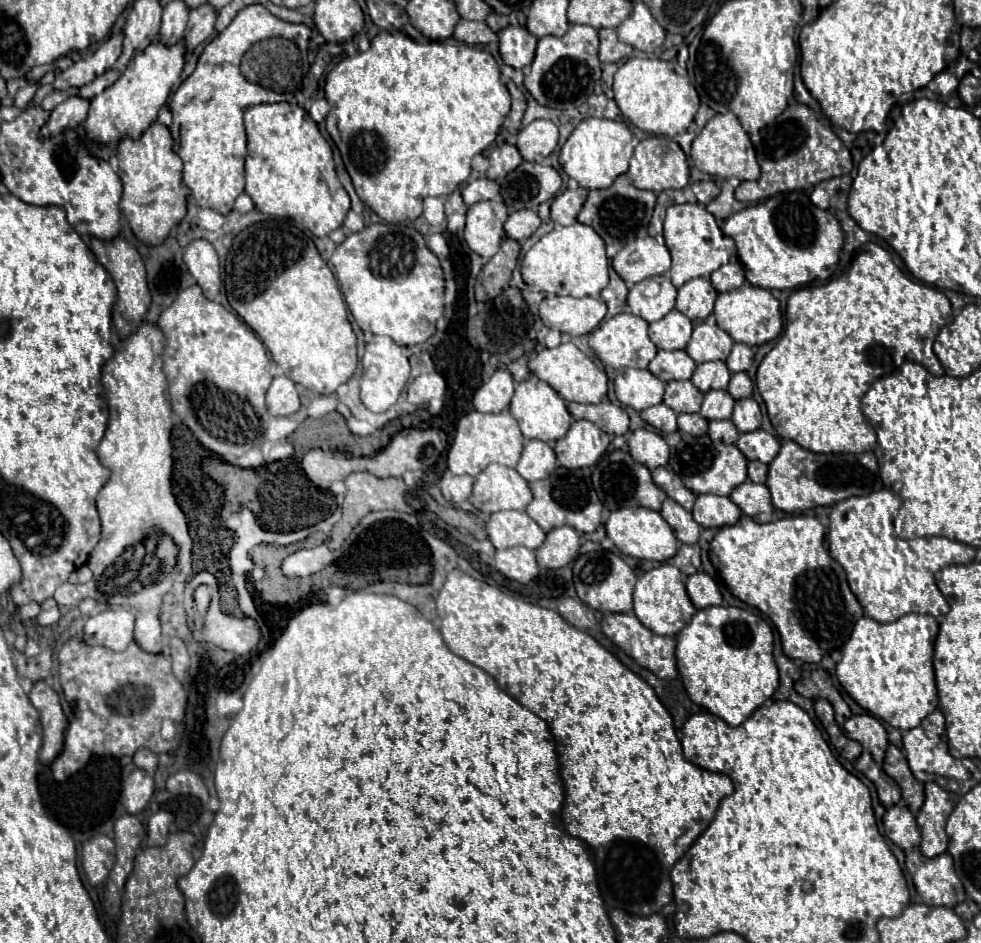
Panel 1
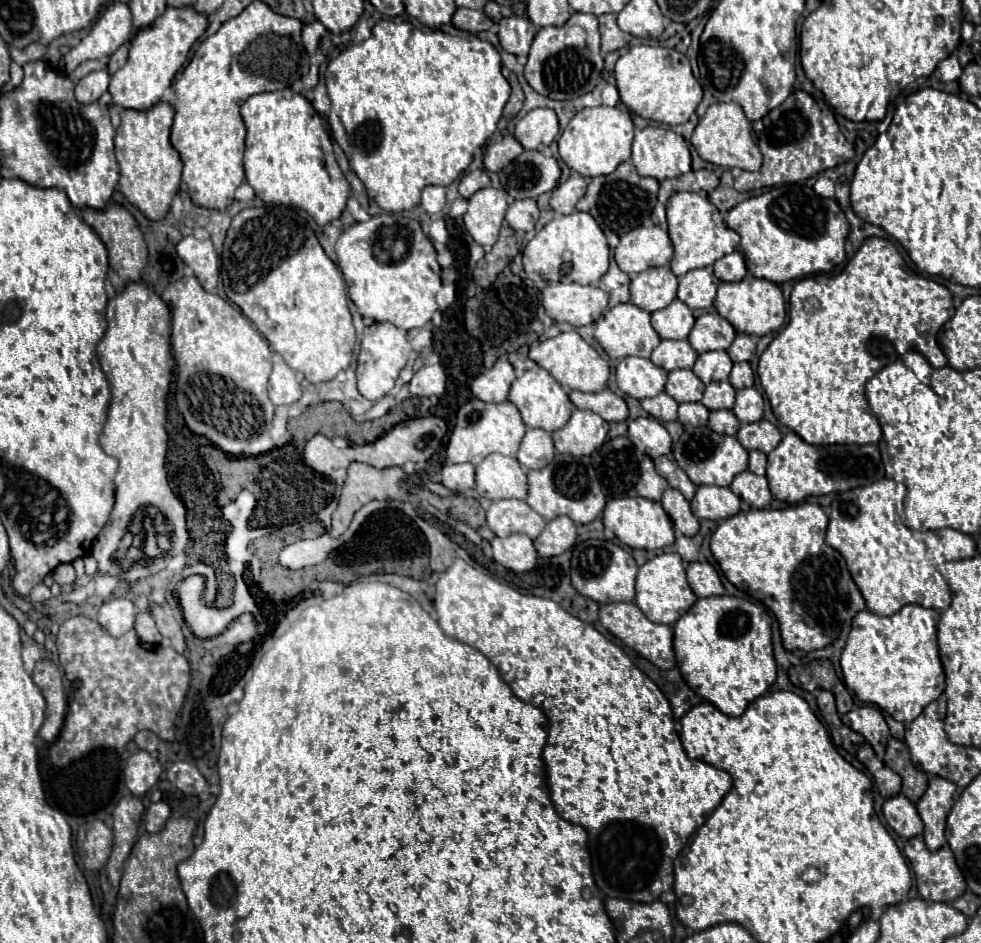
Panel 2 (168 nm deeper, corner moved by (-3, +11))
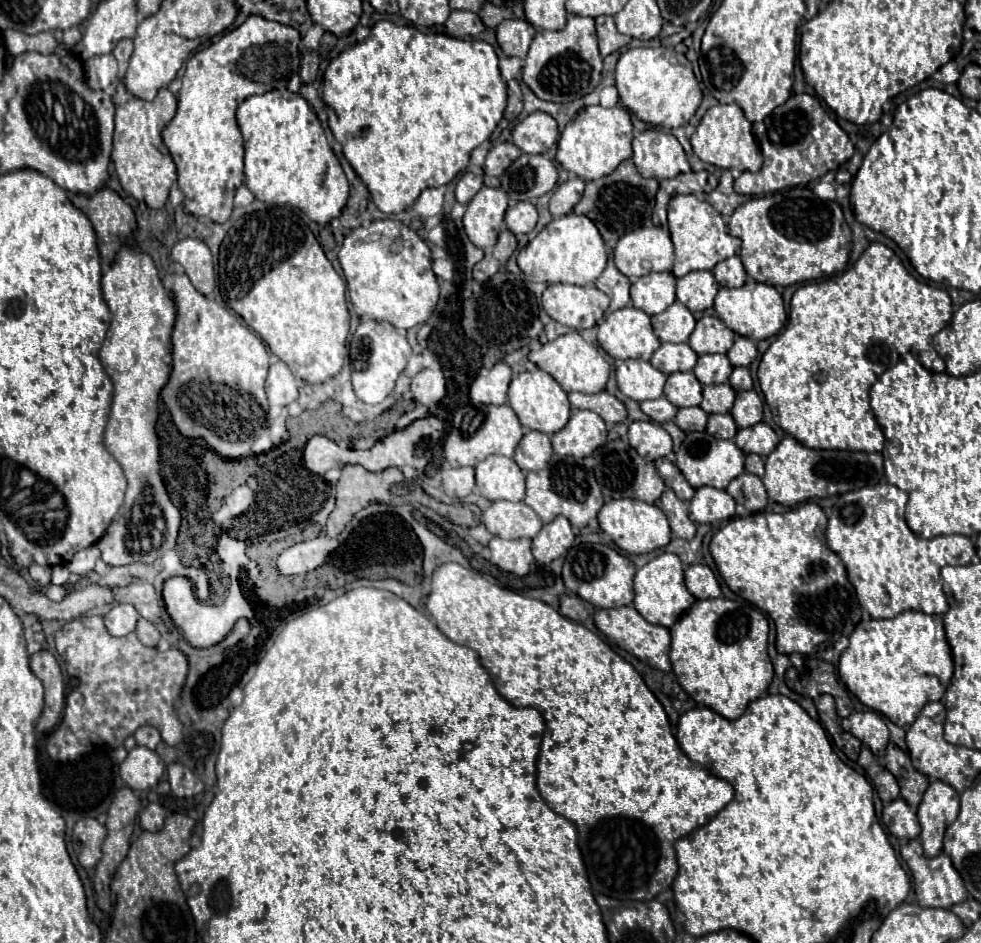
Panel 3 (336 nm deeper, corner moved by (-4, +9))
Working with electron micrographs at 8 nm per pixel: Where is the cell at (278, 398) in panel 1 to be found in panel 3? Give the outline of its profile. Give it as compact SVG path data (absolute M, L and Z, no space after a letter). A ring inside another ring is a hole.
M277 360L275 364L271 364L269 376L265 382L265 392L267 392L269 402L277 406L289 406L291 402L297 400L299 396L297 378L291 374L285 362Z

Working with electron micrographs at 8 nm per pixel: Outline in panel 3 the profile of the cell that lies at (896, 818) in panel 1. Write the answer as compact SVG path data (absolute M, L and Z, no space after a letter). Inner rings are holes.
M903 798L885 804L881 820L895 838L917 838L921 832L915 810Z

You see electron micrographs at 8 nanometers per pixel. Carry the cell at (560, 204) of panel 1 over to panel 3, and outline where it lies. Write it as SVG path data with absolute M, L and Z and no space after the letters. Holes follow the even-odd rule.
M569 178L565 184L557 186L551 202L549 202L549 210L553 216L565 216L569 212L573 212L573 206L581 200L585 190L585 180L583 178Z

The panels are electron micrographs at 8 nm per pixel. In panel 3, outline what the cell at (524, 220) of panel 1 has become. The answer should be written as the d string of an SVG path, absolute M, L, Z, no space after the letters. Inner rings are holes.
M513 202L505 214L505 224L513 234L529 234L537 224L537 208L531 202Z

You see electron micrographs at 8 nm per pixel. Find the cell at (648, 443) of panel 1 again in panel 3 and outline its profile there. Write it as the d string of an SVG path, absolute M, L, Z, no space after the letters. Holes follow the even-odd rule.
M631 422L629 424L629 444L649 462L669 456L671 436L657 422Z

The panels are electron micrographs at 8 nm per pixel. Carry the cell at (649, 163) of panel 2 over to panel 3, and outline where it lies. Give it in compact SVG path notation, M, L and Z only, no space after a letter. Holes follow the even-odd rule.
M645 130L633 138L633 162L641 176L657 180L691 170L679 140L661 130Z

